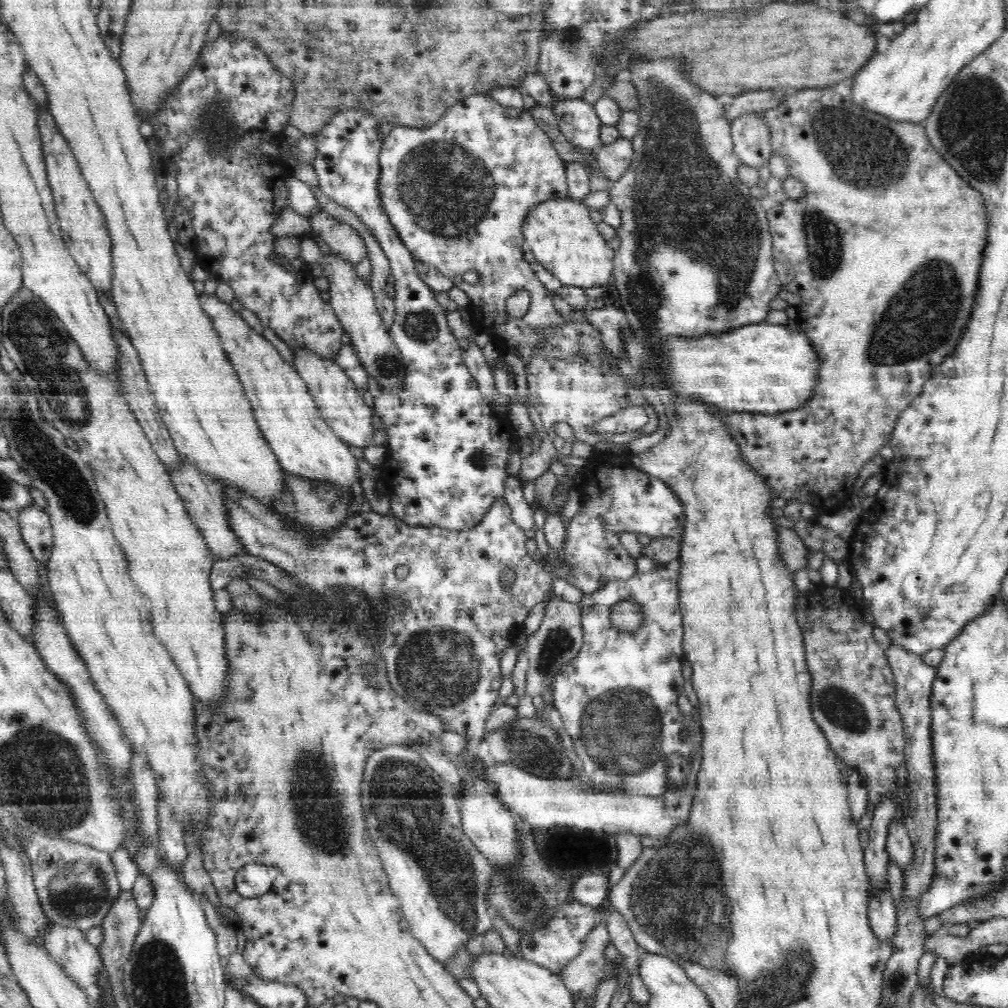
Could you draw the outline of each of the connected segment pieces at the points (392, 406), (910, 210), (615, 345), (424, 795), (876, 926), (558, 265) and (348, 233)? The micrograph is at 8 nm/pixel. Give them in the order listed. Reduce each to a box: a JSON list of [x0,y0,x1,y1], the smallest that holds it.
[[312,108,517,531],[717,86,987,514],[584,306,626,357],[362,745,493,966],[868,890,897,942],[522,198,615,288],[308,207,368,265]]

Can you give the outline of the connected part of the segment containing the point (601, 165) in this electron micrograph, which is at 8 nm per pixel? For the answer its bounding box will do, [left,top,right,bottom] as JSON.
[594,136,634,181]

